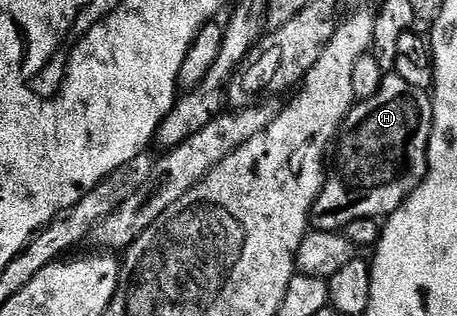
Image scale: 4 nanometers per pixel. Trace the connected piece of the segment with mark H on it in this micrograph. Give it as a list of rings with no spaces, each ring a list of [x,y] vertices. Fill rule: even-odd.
[[[394,72],[389,73],[382,88],[374,96],[357,101],[348,113],[347,129],[339,135],[334,146],[336,163],[333,166],[331,163],[327,171],[324,187],[312,209],[311,225],[317,230],[340,232],[350,224],[350,220],[383,219],[398,210],[428,174],[428,145],[433,124],[431,93],[422,88],[414,88],[414,84],[406,84],[406,80],[402,80]]]

